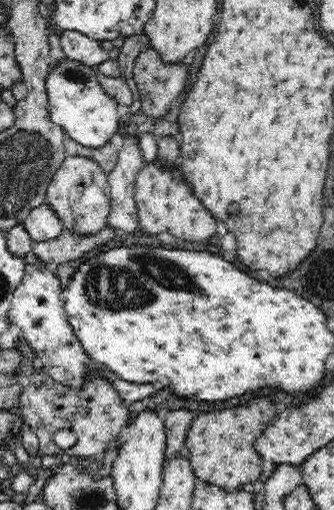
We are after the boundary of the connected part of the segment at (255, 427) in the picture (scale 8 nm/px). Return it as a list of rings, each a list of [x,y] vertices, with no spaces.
[[[260,397],[242,407],[196,414],[183,444],[190,465],[194,468],[196,481],[210,483],[228,492],[255,481],[262,471],[262,458],[259,457],[258,450],[254,450],[254,443],[279,409],[278,403],[272,403],[268,397]]]

